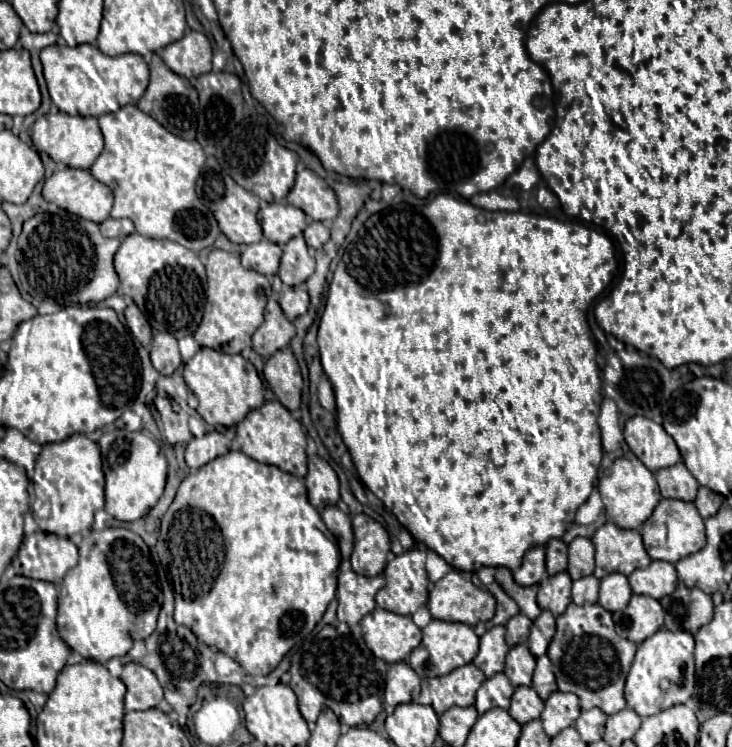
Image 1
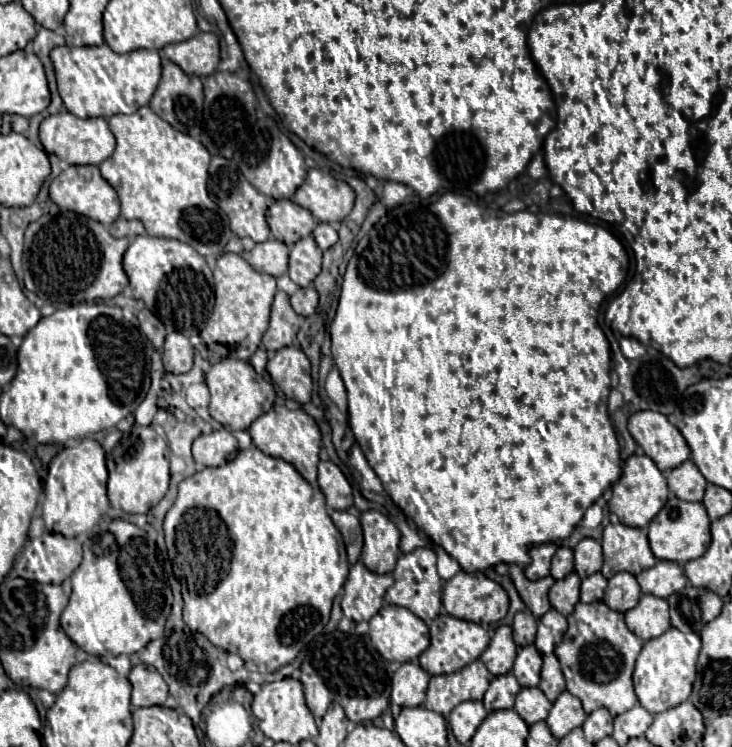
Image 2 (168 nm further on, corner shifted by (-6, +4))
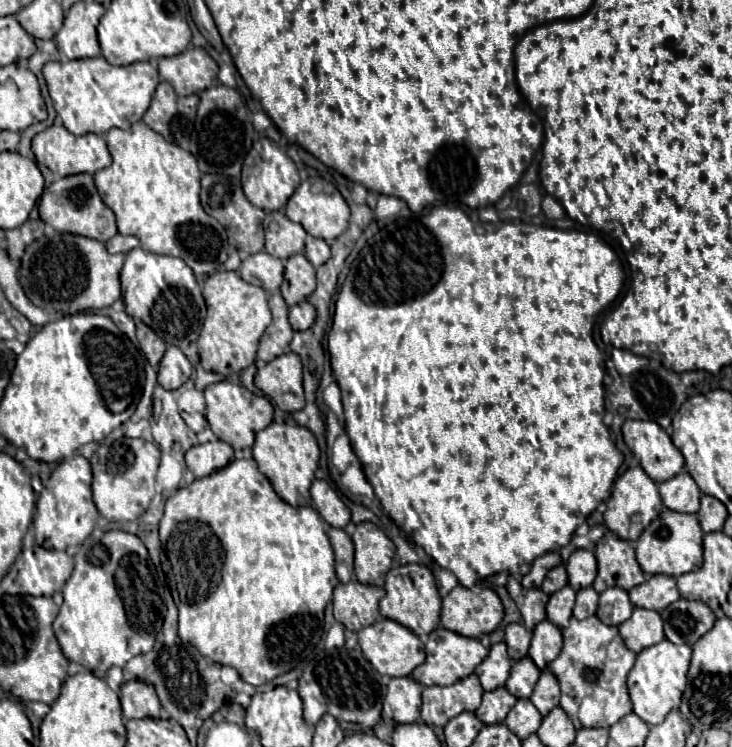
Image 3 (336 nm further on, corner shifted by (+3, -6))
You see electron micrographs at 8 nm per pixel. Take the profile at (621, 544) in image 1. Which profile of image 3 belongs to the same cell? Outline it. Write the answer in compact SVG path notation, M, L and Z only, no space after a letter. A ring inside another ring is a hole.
M605 534L595 548L597 558L597 578L593 588L603 592L609 586L619 586L631 590L633 586L645 582L645 574L635 558L635 548L631 542L617 538L615 534Z

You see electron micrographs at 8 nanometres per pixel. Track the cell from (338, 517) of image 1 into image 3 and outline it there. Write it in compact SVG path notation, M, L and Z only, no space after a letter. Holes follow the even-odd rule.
M341 528L327 530L333 552L335 552L335 568L341 582L349 582L353 578L353 542Z

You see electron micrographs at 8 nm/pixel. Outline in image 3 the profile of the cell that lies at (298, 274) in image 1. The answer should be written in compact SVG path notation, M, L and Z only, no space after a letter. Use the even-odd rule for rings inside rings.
M295 254L285 262L285 282L281 294L289 306L305 300L315 290L315 268L305 254Z

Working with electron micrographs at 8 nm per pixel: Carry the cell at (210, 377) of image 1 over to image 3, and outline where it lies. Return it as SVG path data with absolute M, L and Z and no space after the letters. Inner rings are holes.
M227 380L209 384L205 388L205 400L207 400L207 422L213 430L213 434L231 444L235 450L243 450L243 448L251 448L255 434L259 430L263 430L265 426L271 424L273 420L273 406L265 396L257 396L253 392L249 392L245 386L241 384L233 384Z

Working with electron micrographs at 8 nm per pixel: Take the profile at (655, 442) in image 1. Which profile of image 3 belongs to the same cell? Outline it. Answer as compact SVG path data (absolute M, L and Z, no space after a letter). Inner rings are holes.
M627 420L623 424L623 440L655 482L673 478L685 464L683 454L673 446L667 432L651 420Z

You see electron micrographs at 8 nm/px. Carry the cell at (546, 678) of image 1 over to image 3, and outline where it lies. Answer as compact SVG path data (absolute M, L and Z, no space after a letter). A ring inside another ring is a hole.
M541 672L535 688L533 688L533 696L531 696L531 702L535 704L535 708L547 716L551 708L559 706L559 682L557 678L551 674L551 672Z

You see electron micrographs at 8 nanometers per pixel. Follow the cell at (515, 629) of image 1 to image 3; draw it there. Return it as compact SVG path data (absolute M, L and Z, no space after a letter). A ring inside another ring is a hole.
M509 624L505 628L505 644L511 660L521 660L529 650L529 642L531 642L531 632L527 632L523 624Z

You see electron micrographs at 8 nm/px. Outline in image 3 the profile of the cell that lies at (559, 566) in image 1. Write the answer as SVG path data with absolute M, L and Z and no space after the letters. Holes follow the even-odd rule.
M559 564L559 566L555 566L555 568L551 568L551 570L547 572L541 590L543 590L545 594L553 594L553 592L561 590L565 584L567 584L567 572L565 572L565 566Z

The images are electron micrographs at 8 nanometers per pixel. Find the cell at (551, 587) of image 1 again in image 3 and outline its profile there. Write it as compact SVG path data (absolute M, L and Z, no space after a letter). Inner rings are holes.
M567 584L565 588L561 588L549 596L547 620L553 622L557 628L567 628L571 612L573 612L573 604L575 604L575 590L569 588L569 584Z

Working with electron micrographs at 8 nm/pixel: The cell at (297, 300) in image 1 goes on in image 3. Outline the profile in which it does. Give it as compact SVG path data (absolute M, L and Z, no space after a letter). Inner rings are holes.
M307 300L291 306L289 308L289 322L291 322L293 330L307 330L315 322L315 308Z

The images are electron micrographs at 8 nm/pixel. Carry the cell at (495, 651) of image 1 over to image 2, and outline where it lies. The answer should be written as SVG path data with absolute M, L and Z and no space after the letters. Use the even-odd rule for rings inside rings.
M500 626L494 632L494 638L480 656L480 660L494 676L498 676L498 674L508 674L512 670L514 658L516 658L516 644L512 640L512 628Z

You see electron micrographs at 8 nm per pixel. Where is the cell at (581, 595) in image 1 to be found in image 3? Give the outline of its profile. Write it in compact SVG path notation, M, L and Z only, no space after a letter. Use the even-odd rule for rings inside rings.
M589 586L589 588L581 588L577 592L577 602L575 602L575 608L573 608L573 616L583 620L585 616L593 616L595 610L597 610L597 598L599 594Z

